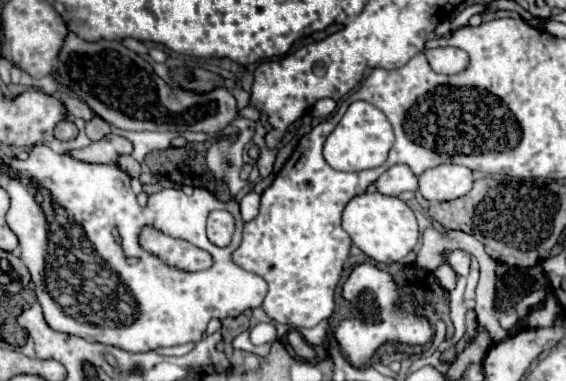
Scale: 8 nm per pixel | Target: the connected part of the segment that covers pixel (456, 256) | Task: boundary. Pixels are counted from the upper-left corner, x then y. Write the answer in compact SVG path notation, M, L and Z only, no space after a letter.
M452 250L448 254L448 264L454 268L456 274L460 276L468 276L470 270L470 256L464 250Z

